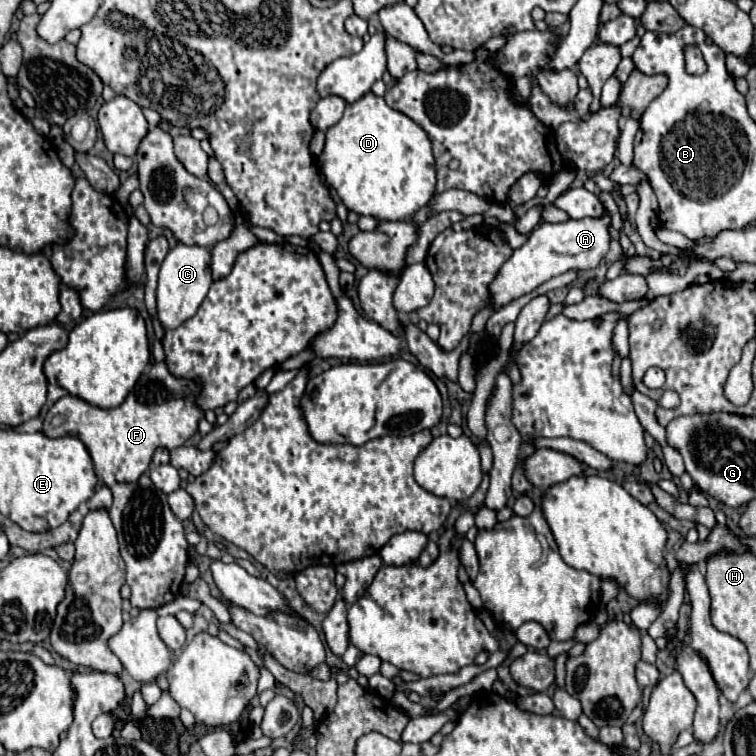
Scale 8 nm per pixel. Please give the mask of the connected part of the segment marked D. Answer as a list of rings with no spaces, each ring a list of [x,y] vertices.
[[[372,91],[366,93],[366,97],[350,103],[344,109],[342,119],[326,131],[326,143],[322,155],[318,157],[318,163],[328,185],[336,189],[338,197],[350,211],[358,215],[372,215],[378,221],[410,219],[416,211],[428,205],[436,187],[432,143],[426,137],[424,129],[404,113],[390,109],[384,97],[378,97]]]

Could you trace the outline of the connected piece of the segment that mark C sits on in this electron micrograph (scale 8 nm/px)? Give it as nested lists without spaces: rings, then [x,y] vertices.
[[[178,243],[164,259],[160,273],[158,273],[158,289],[156,289],[156,303],[158,303],[158,319],[164,329],[176,329],[184,321],[188,321],[204,301],[208,289],[212,285],[210,275],[210,251],[198,245],[184,245]]]

